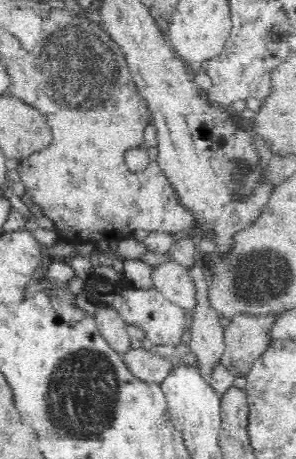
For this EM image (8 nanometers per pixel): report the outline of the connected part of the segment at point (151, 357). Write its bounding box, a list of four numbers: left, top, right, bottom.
[121,342,167,383]

